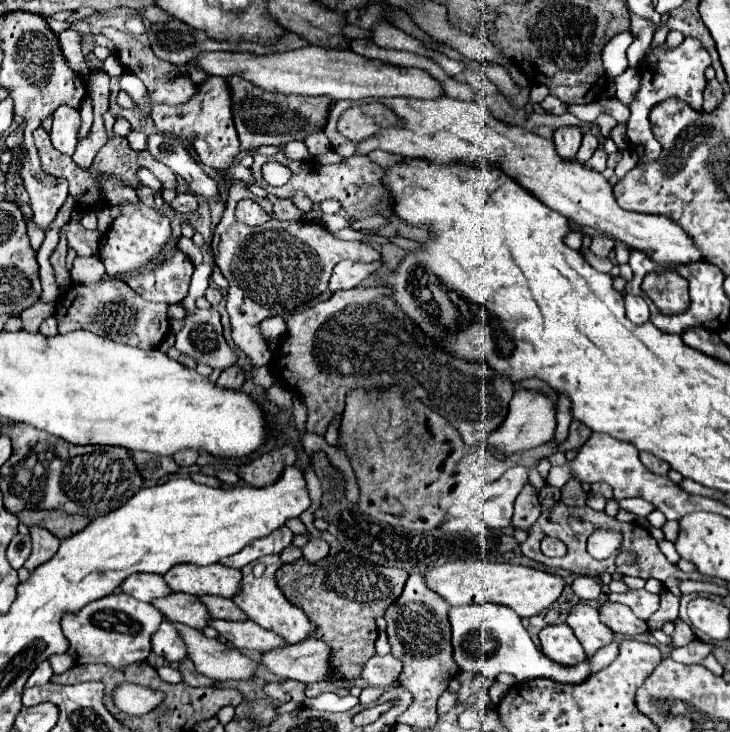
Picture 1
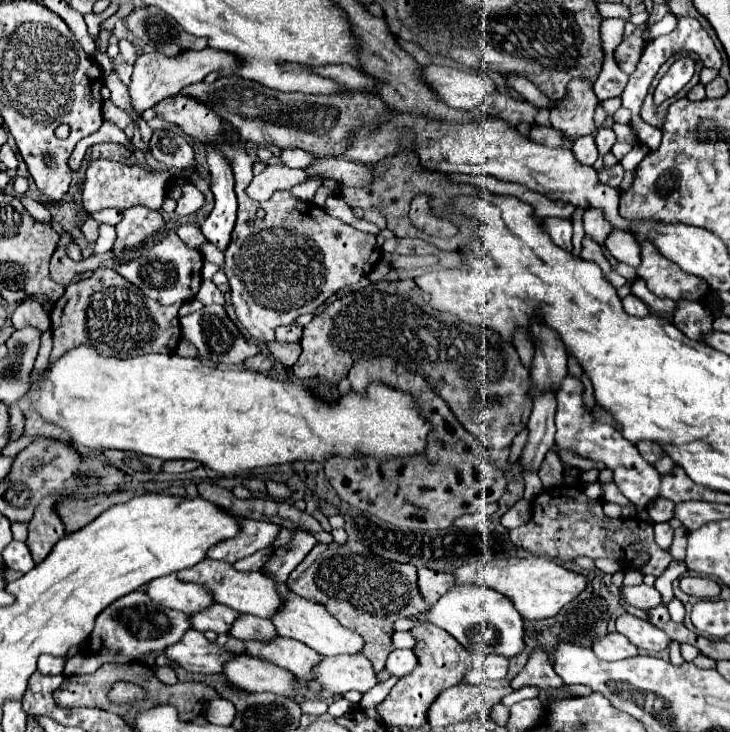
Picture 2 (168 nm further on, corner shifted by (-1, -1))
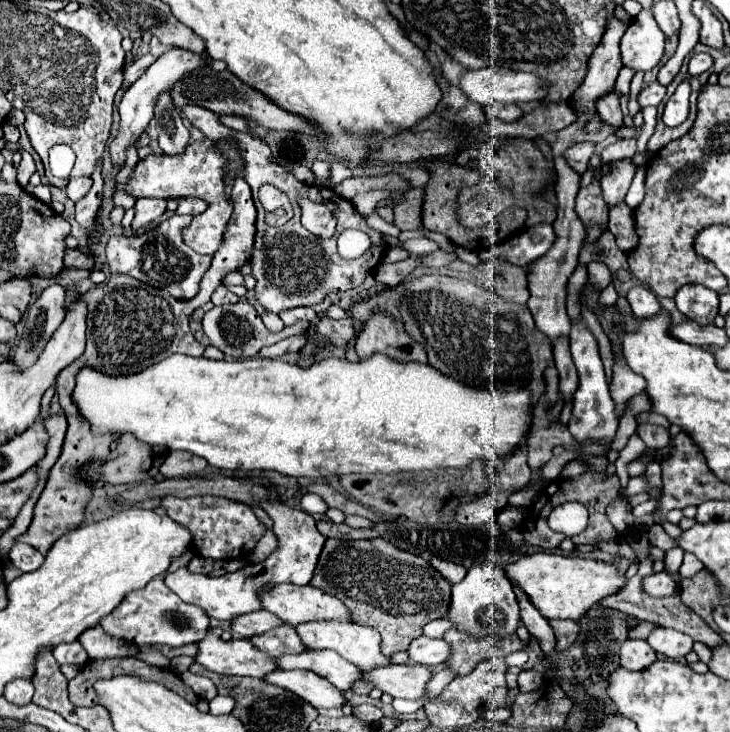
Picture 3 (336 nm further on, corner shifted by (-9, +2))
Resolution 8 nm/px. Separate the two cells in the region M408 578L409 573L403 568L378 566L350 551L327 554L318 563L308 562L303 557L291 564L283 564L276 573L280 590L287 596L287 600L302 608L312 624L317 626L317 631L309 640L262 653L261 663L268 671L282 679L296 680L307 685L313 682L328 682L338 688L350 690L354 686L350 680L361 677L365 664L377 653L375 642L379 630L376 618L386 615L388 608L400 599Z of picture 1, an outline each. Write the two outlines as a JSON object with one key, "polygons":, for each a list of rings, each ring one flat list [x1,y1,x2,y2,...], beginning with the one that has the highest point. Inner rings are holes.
{"polygons":[[[339,551,334,555,327,554,318,563,308,562,303,557,291,564,283,564,276,573,279,588,284,596,287,596,287,600,302,608,312,624,317,626,313,638,323,640,331,646,333,651,331,662,337,677,343,677,349,681,361,677,365,664,377,653,375,642,378,639,379,630,376,626,376,618,386,615,388,608,400,599,408,578,409,573,403,568,378,566,350,551]],[[320,639,300,641,298,644,289,644,287,647,277,648,276,651,268,651,261,654,261,663,273,674,282,679,291,679,303,684,316,682,328,682,338,688,350,690,354,684,349,679,337,677,332,665,333,651,329,644]]]}

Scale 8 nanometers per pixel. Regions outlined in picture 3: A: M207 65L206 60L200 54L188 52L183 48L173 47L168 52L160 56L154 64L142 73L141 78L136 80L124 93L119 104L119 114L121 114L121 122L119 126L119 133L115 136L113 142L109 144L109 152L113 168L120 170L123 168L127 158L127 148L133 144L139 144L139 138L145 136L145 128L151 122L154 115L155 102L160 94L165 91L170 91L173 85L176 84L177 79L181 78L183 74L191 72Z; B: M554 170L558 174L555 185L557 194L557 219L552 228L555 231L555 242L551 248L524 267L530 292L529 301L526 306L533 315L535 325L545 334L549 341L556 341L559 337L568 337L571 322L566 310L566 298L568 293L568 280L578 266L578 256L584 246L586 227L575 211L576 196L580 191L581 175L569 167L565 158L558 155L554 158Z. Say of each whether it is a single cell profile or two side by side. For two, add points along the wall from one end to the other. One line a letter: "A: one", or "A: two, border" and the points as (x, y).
A: one
B: one

